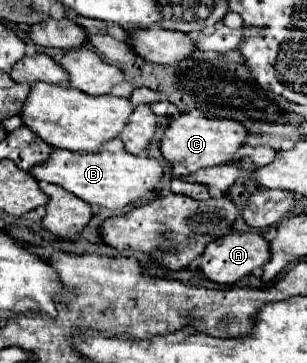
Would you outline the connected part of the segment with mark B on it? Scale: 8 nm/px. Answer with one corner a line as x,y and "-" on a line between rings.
120,138
110,140
94,154
82,154
72,150
54,150
52,156
32,168
32,176
40,182
52,182
68,192
74,192
78,198
82,198
88,204
96,204
110,210
122,210
124,206
146,198
146,194
156,190
156,184
164,176
164,168
160,160
146,158
146,156
134,156
130,154

